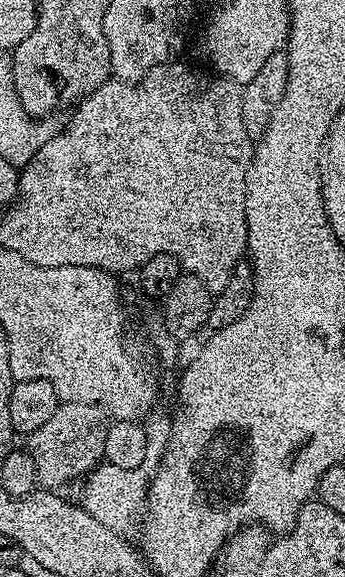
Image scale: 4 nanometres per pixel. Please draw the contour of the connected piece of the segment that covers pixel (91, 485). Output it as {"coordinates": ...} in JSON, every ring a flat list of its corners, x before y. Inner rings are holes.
{"coordinates":[[158,410,148,414,144,418,141,425,145,432,146,440,145,460,138,468,125,469,103,462,86,475,81,504,94,519,101,521,101,523,111,529,124,528,123,526,131,523,138,513,140,515,144,511,151,478,156,468,159,467,165,448,168,446,171,424,172,419,170,415,165,415,158,412],[158,426,163,430,155,430]]}

